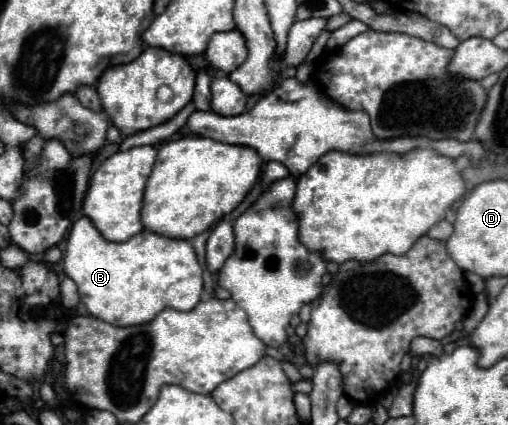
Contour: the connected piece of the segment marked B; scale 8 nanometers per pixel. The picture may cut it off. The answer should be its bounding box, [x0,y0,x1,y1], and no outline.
[63,218,202,326]

